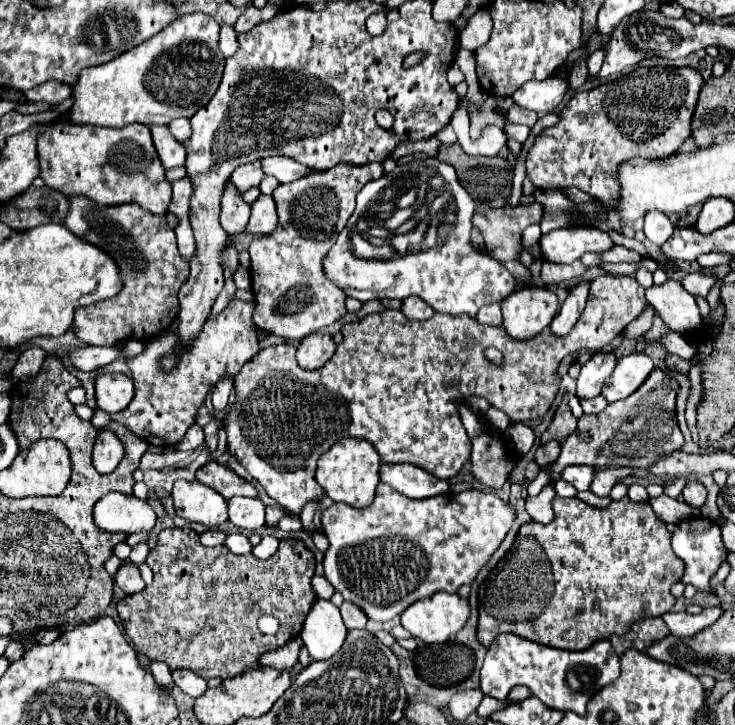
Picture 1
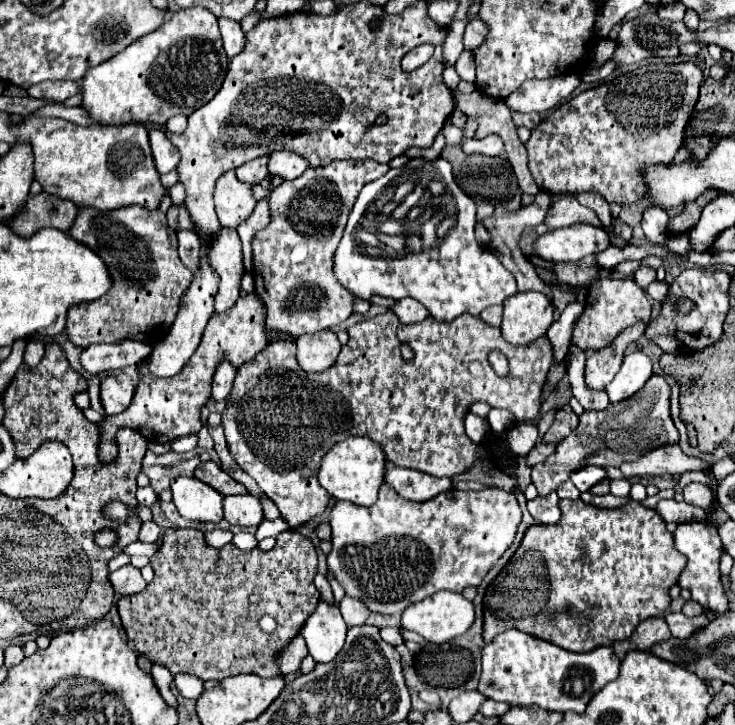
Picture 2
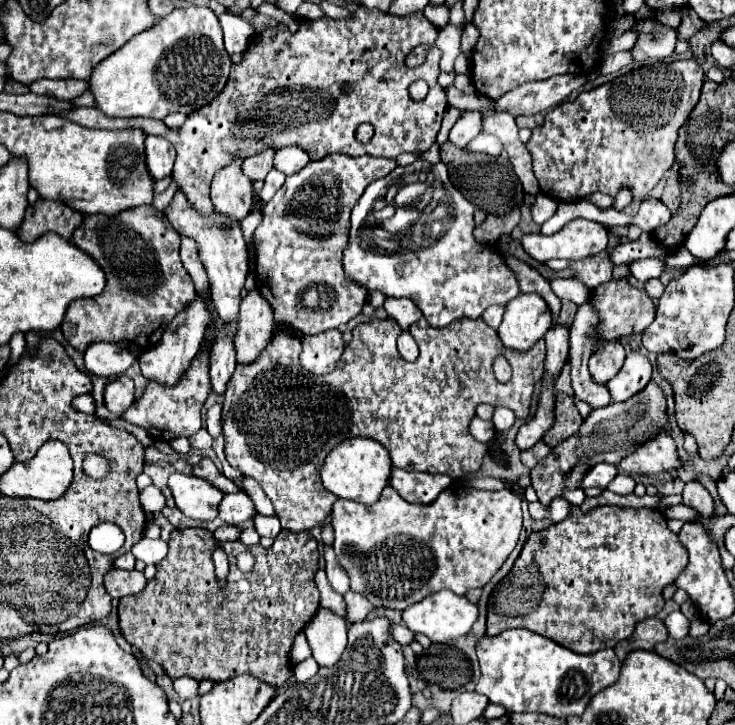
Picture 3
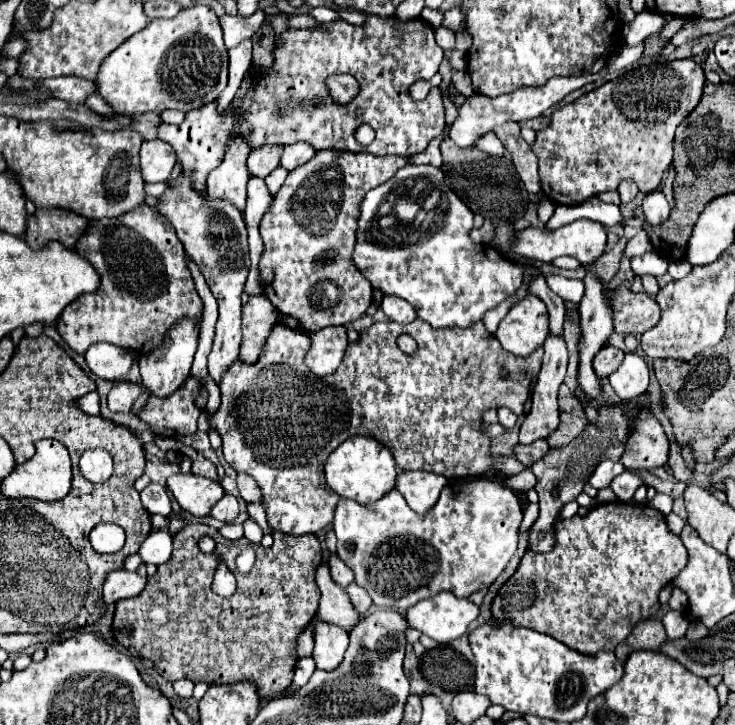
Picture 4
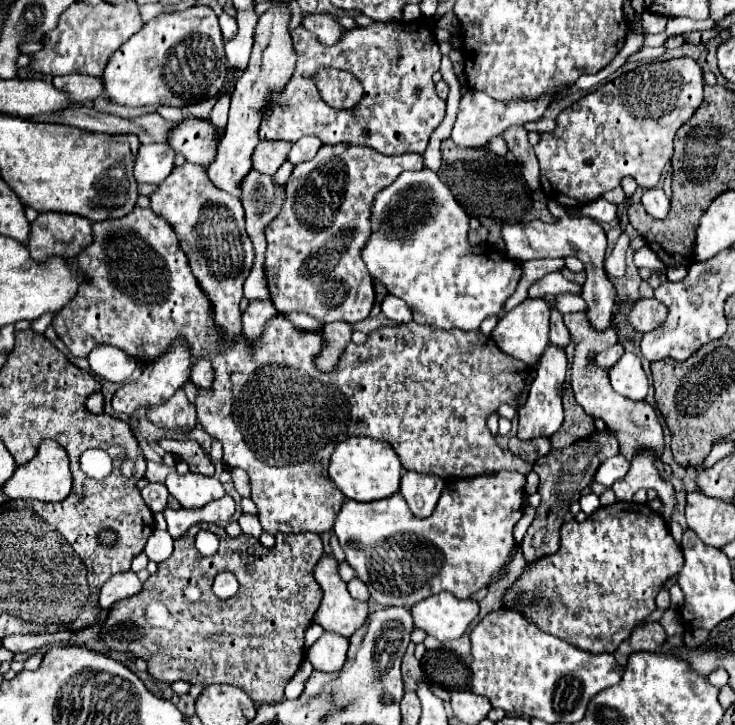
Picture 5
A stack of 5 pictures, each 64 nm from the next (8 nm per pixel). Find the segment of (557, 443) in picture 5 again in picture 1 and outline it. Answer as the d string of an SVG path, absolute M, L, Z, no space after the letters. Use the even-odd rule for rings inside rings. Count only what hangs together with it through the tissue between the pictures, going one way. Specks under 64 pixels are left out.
M562 402L558 408L556 408L556 414L552 418L552 424L548 426L548 430L540 436L542 442L550 442L550 440L566 440L572 432L576 430L576 418L572 416L570 408L566 402Z

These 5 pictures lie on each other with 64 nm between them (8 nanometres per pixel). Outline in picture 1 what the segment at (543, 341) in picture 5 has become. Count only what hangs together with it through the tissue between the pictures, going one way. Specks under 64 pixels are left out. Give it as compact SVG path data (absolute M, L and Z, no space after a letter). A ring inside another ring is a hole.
M528 286L512 292L502 302L504 328L516 340L540 334L558 312L558 296L544 286Z

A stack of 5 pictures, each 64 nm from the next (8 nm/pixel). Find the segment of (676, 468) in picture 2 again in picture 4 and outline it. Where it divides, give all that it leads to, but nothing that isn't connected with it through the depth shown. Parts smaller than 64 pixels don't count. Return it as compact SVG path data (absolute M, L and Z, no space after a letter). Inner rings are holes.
M638 412L626 452L620 458L626 470L656 470L668 466L670 440L652 412Z

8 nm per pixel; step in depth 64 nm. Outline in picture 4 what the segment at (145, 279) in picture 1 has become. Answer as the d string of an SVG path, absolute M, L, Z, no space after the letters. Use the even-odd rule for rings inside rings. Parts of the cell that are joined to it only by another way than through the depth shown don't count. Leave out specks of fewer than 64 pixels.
M142 204L118 218L92 220L84 230L84 234L80 236L76 252L84 252L80 256L84 256L96 268L102 286L98 288L96 294L78 296L72 304L68 304L68 308L64 308L60 316L60 322L56 324L60 336L74 352L84 354L96 342L112 342L116 346L130 348L138 354L146 354L160 346L164 332L176 320L180 320L182 316L190 318L202 316L202 300L196 294L190 270L186 268L184 246L180 244L176 232L172 232L172 226L164 220L164 216L156 212L156 208Z

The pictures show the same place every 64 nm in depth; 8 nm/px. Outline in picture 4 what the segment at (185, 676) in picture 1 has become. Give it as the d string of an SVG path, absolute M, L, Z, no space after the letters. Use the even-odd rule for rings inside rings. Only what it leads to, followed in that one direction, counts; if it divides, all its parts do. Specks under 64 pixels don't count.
M178 680L178 682L174 682L174 690L180 698L192 698L194 682L192 680Z

